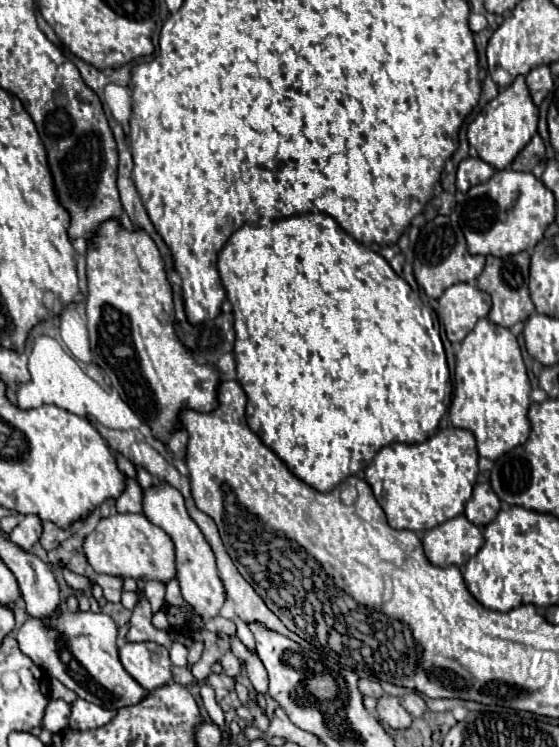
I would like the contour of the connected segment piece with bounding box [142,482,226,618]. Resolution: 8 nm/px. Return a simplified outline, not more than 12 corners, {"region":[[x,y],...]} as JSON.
{"region":[[168,482],[142,508],[174,542],[186,604],[214,618],[226,588],[212,548]]}

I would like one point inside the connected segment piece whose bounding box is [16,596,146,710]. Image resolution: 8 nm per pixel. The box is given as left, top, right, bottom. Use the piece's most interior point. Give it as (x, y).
(79, 648)

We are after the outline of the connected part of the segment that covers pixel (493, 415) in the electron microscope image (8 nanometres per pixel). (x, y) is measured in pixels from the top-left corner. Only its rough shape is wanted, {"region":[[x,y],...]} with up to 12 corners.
{"region":[[482,318],[456,352],[448,408],[478,454],[530,434],[531,385],[508,328]]}

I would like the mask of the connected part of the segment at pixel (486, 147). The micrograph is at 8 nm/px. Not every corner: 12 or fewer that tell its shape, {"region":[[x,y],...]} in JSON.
{"region":[[522,76],[468,126],[468,142],[504,170],[536,134]]}

